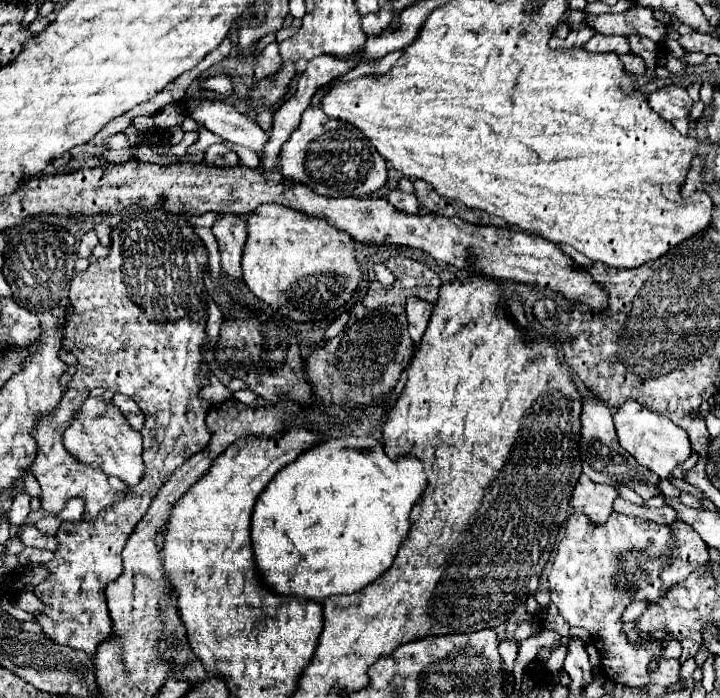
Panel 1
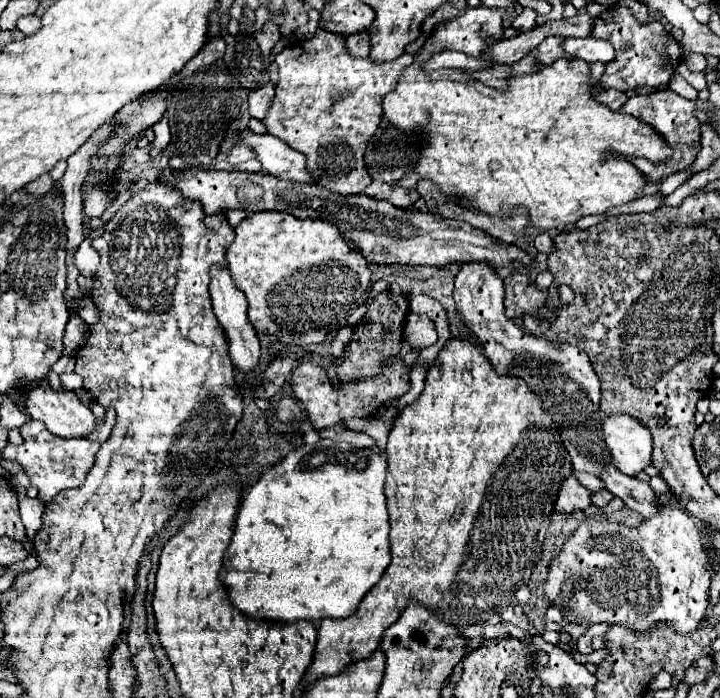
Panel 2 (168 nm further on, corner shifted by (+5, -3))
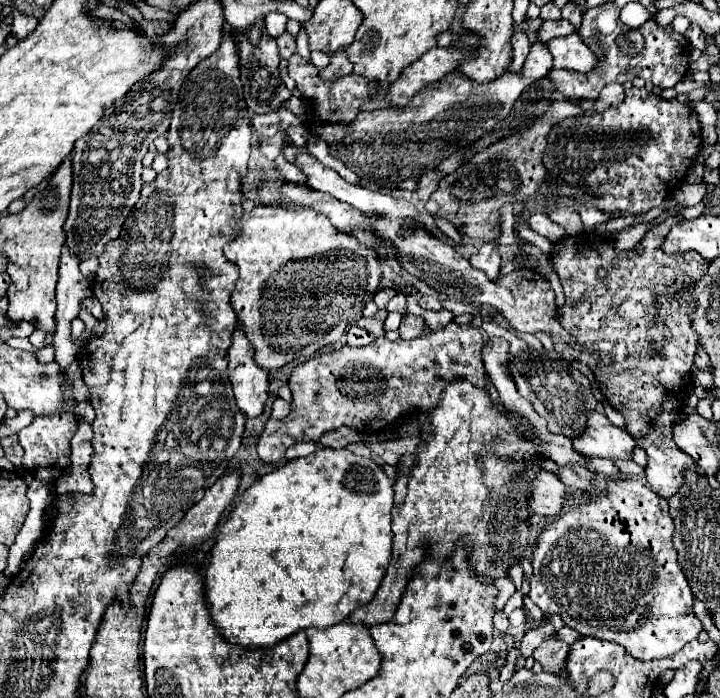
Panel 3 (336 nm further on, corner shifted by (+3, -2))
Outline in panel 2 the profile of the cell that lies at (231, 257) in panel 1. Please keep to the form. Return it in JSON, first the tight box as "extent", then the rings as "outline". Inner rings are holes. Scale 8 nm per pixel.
{"extent":[210,268,260,372],"outline":[[[214,268],[214,272],[210,272],[212,282],[210,282],[210,296],[212,296],[212,306],[214,306],[214,314],[218,318],[218,322],[222,324],[224,332],[226,332],[226,340],[228,340],[228,352],[232,362],[248,372],[252,368],[256,368],[258,358],[260,358],[260,342],[256,338],[256,332],[248,320],[248,304],[246,304],[246,296],[242,296],[242,292],[238,292],[238,288],[234,288],[234,278],[230,276],[230,268]]]}

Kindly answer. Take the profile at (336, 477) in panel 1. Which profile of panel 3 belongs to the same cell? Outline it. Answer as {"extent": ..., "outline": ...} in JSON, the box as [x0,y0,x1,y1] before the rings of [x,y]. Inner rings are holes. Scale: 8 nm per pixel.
{"extent":[204,449,394,649],"outline":[[[318,449],[308,457],[294,459],[290,463],[286,463],[284,467],[278,467],[276,471],[270,471],[264,477],[260,477],[254,485],[250,485],[244,491],[244,495],[240,497],[240,501],[228,515],[226,523],[222,525],[218,539],[210,551],[210,561],[208,561],[208,567],[204,573],[204,585],[206,585],[204,597],[206,597],[210,619],[212,619],[212,625],[216,627],[216,631],[230,643],[236,643],[244,649],[274,647],[276,643],[284,641],[286,637],[294,635],[296,631],[304,631],[308,627],[328,629],[328,627],[348,619],[350,613],[356,611],[358,607],[370,603],[382,577],[386,575],[390,555],[392,555],[392,529],[390,529],[390,525],[392,525],[390,511],[392,511],[392,503],[394,503],[392,499],[394,499],[394,491],[392,491],[388,477],[382,471],[382,467],[378,467],[372,459],[354,455],[348,449]]]}

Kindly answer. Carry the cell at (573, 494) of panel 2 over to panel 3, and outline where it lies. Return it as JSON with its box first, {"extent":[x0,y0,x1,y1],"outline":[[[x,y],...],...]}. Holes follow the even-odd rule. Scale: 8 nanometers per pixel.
{"extent":[528,471,566,518],"outline":[[[540,471],[540,475],[536,475],[530,487],[532,495],[528,499],[528,507],[532,507],[534,513],[547,518],[555,518],[560,514],[566,497],[566,485],[555,473]]]}

